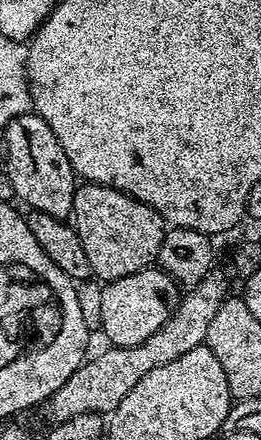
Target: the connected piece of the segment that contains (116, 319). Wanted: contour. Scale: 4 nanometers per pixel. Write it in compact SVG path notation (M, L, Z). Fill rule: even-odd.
M147 268L140 272L132 272L132 276L124 276L115 282L108 282L103 285L104 297L100 300L100 320L102 321L101 333L106 333L106 338L111 347L116 346L135 346L144 344L164 320L168 320L172 307L180 297L179 287L171 278L160 268Z

